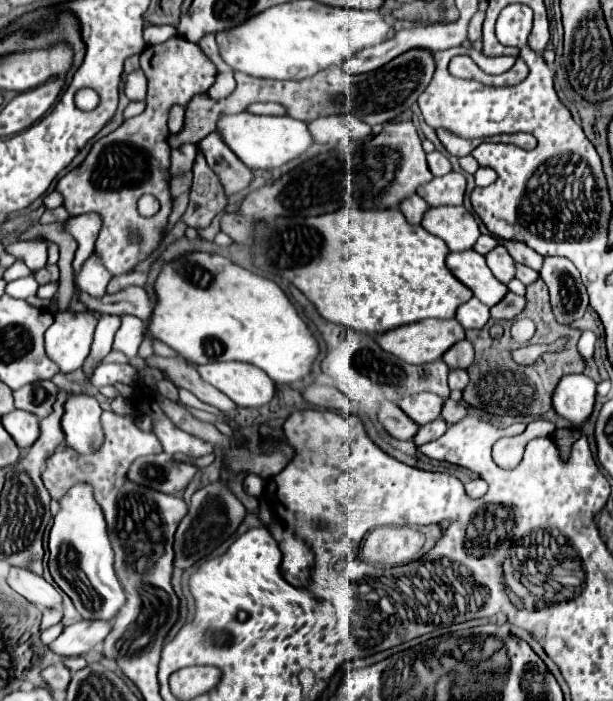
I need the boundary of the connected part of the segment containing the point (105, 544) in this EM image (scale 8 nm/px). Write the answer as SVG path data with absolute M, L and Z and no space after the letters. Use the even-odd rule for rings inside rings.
M76 483L58 501L60 511L50 529L50 573L56 585L74 601L84 619L110 621L124 607L126 595L114 573L114 551L106 533L102 509L94 499L94 489L88 483Z

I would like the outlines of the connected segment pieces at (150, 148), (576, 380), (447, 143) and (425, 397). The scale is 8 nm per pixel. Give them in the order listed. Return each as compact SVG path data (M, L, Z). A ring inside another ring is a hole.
M174 35L160 45L148 45L140 55L140 69L148 79L146 111L138 117L126 119L116 131L98 139L84 163L56 183L56 191L64 197L64 209L70 215L98 213L102 217L94 255L100 257L102 265L112 275L130 273L160 247L172 213L168 113L174 105L186 107L194 95L206 93L218 75L216 65L204 55L204 51L182 39L182 35ZM144 193L150 193L160 201L160 211L154 217L142 217L136 209L136 201ZM128 231L140 231L142 243L130 243Z
M566 375L560 379L554 395L554 411L580 429L592 415L596 401L596 381L588 375Z
M438 129L438 139L442 141L442 145L446 147L446 151L454 157L464 157L464 155L470 155L482 141L486 139L462 139L462 137L456 137L444 129Z
M416 393L416 395L408 395L408 397L400 399L398 405L412 421L416 421L418 425L426 425L440 417L442 403L444 403L444 399L440 399L440 395Z

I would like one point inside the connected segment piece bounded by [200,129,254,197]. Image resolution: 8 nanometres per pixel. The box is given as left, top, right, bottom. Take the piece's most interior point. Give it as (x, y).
(233, 174)

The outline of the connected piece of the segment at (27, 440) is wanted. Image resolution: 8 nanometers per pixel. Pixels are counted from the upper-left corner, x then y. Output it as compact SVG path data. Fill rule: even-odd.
M14 409L10 415L4 415L2 425L20 449L28 449L40 435L40 419L20 409Z

